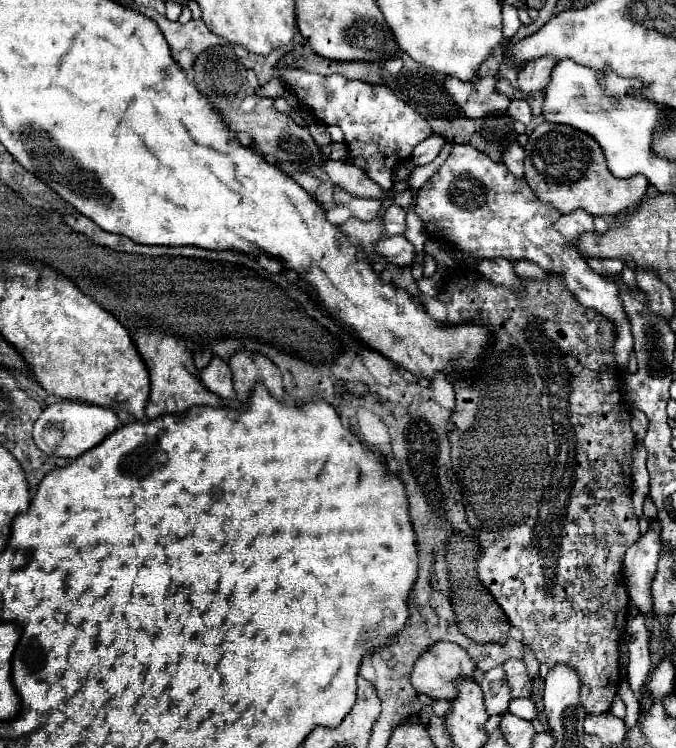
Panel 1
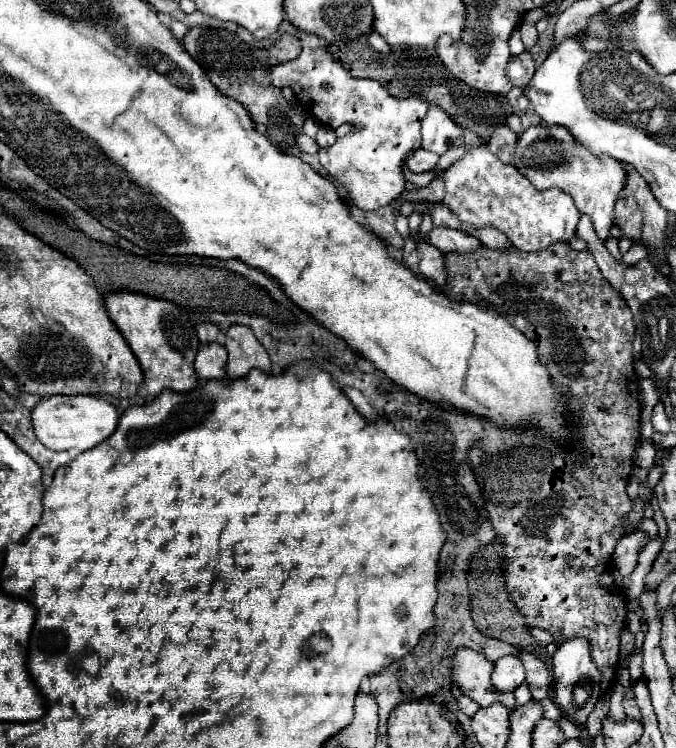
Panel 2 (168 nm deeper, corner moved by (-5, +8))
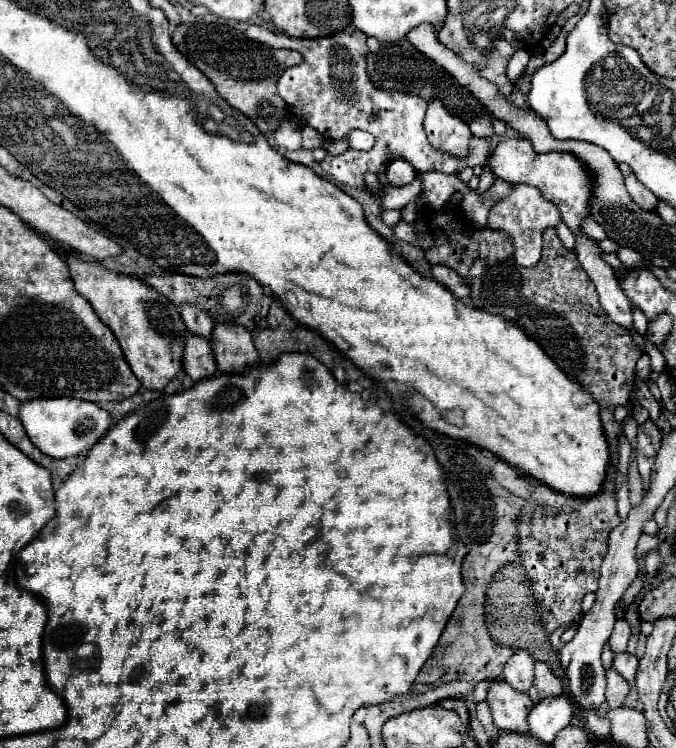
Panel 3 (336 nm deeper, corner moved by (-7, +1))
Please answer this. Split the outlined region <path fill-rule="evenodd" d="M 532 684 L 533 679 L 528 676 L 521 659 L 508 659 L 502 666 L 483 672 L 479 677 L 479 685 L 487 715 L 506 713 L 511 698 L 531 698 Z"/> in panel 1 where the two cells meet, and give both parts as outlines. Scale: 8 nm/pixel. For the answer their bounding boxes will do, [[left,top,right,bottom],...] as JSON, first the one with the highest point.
[[501,658,533,698],[479,666,511,715]]

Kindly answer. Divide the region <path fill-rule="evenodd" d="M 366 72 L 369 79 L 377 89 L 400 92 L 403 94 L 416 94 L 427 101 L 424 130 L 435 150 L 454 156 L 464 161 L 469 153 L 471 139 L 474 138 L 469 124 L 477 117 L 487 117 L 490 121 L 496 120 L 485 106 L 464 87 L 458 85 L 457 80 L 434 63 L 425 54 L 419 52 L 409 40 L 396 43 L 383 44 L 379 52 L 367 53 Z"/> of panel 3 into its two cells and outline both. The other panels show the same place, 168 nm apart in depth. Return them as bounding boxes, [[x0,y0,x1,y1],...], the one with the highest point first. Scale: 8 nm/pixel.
[[366,39,496,125],[424,100,474,161]]

